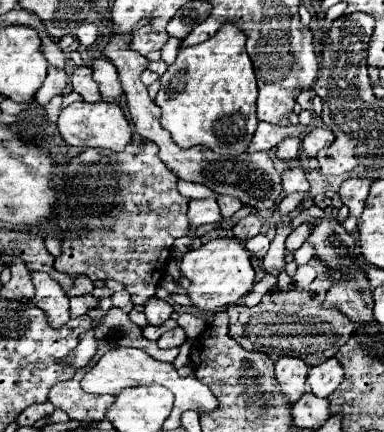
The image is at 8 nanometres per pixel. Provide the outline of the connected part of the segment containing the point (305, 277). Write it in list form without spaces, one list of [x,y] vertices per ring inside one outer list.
[[[304,264],[304,266],[298,266],[298,270],[296,270],[296,274],[294,274],[292,278],[294,278],[294,284],[306,288],[306,286],[310,286],[312,280],[316,278],[316,270],[314,270],[310,264]]]

